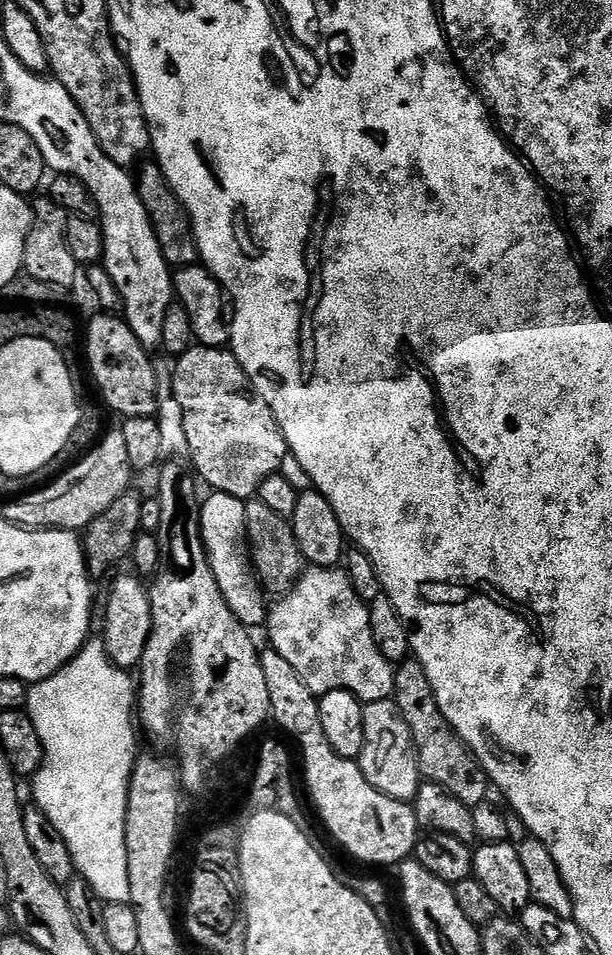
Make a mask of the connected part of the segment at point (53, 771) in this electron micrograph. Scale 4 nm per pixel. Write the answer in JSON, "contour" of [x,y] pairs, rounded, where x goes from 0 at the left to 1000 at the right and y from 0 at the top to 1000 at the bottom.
{"contour":[[[145,668],[134,676],[134,681],[127,681],[124,688],[108,697],[101,697],[101,702],[95,702],[82,710],[47,719],[42,738],[46,751],[56,756],[56,760],[62,764],[62,773],[69,773],[69,781],[72,782],[72,797],[65,800],[65,805],[59,807],[57,814],[51,818],[51,821],[54,820],[52,829],[59,832],[57,845],[69,847],[75,857],[82,857],[82,861],[88,861],[95,873],[101,873],[101,877],[108,877],[108,886],[114,886],[114,894],[124,904],[126,914],[136,921],[147,924],[147,928],[154,928],[157,935],[178,947],[206,947],[212,940],[212,915],[209,914],[209,895],[206,894],[206,848],[209,847],[209,824],[212,823],[216,805],[221,804],[225,795],[225,786],[222,787],[225,762],[219,757],[219,738],[225,733],[225,725],[219,719],[217,709],[214,712],[209,708],[214,707],[204,701],[194,699],[176,688],[168,669]]]}

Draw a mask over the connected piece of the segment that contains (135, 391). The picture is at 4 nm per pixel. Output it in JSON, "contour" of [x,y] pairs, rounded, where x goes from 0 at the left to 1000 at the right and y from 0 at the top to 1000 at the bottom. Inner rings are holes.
{"contour":[[[162,329],[144,339],[144,381],[150,384],[150,394],[170,414],[170,419],[190,431],[198,431],[198,437],[257,435],[255,400],[252,386],[247,383],[250,374],[243,365],[234,364],[212,346],[209,336],[190,329]]]}

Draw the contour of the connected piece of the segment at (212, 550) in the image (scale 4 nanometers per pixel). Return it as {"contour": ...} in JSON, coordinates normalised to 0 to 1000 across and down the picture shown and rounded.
{"contour":[[[346,515],[342,520],[342,524],[338,520],[327,530],[327,561],[333,565],[333,574],[340,577],[340,587],[350,597],[356,618],[363,618],[369,635],[376,635],[376,639],[392,648],[394,653],[407,660],[418,660],[423,653],[426,657],[436,650],[440,634],[431,632],[435,621],[425,615],[425,609],[418,605],[418,597],[412,593],[412,583],[405,572],[405,556],[402,555],[400,525],[361,515]]]}

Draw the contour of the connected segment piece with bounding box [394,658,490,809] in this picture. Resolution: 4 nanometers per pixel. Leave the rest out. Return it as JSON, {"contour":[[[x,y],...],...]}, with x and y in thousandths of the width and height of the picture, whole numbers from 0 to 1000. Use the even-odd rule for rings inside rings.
{"contour":[[[668,689],[645,701],[644,732],[667,763],[673,765],[673,776],[680,782],[680,794],[686,798],[686,810],[694,818],[722,823],[748,836],[761,845],[775,847],[799,837],[801,818],[794,806],[771,791],[765,780],[739,763],[735,756],[722,748],[696,710],[696,702],[678,691]]]}

